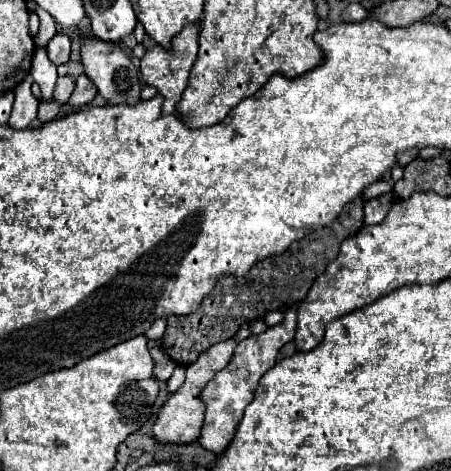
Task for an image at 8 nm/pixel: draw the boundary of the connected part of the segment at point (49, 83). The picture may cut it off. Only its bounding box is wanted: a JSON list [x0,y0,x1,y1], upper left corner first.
[31,49,58,101]

